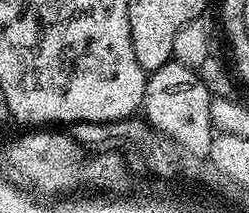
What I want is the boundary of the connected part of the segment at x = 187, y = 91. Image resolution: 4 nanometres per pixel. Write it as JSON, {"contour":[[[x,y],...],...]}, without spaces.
{"contour":[[[172,60],[148,73],[141,114],[154,130],[160,130],[186,154],[206,155],[213,137],[210,116],[212,99],[198,70],[191,70],[185,64]]]}

